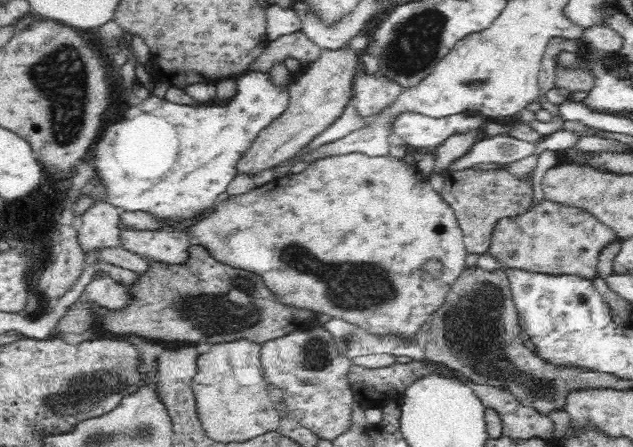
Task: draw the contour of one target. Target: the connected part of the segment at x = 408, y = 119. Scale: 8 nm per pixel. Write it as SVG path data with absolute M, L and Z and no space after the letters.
M463 113L443 118L403 115L393 130L405 140L405 144L413 148L439 148L451 135L477 133L484 123L486 119L479 114Z

